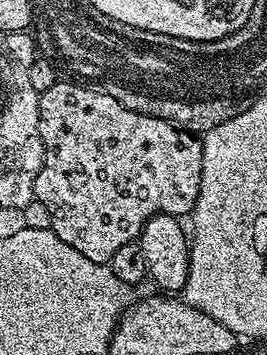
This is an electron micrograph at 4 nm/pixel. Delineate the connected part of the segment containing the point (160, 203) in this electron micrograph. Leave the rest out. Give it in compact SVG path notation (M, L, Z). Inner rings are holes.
M59 80L53 87L47 88L47 92L43 92L39 96L39 136L45 145L45 159L39 176L35 176L33 197L36 205L38 207L41 205L49 213L48 229L53 230L55 236L59 236L59 240L63 240L63 244L71 244L71 248L75 248L75 252L83 252L83 256L87 256L87 260L108 264L111 256L115 256L116 250L123 248L123 244L131 244L140 239L147 220L151 220L153 214L192 215L193 205L197 202L201 188L201 173L203 172L202 139L185 129L181 129L180 126L173 125L165 119L157 119L155 116L132 111L131 108L119 104L119 100L115 100L114 96L105 94L105 91L100 88L92 90L91 87L80 86L77 82Z

